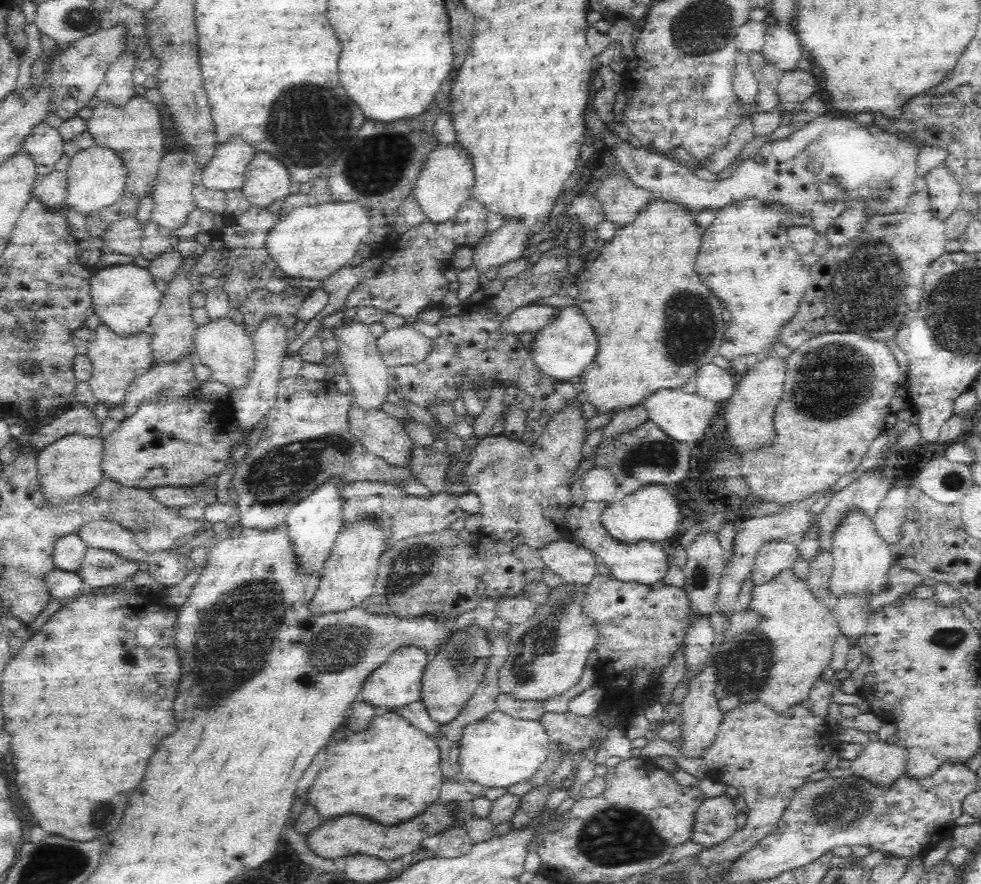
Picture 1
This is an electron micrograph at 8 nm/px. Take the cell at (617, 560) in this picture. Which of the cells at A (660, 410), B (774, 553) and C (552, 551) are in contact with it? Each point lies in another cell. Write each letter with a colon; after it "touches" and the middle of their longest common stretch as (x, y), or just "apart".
A: apart
B: apart
C: touches (585, 547)

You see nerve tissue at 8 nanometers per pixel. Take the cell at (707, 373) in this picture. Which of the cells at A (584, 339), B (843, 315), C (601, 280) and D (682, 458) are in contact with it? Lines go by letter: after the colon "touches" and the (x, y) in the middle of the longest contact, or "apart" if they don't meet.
A: apart
B: apart
C: touches (698, 368)
D: apart

